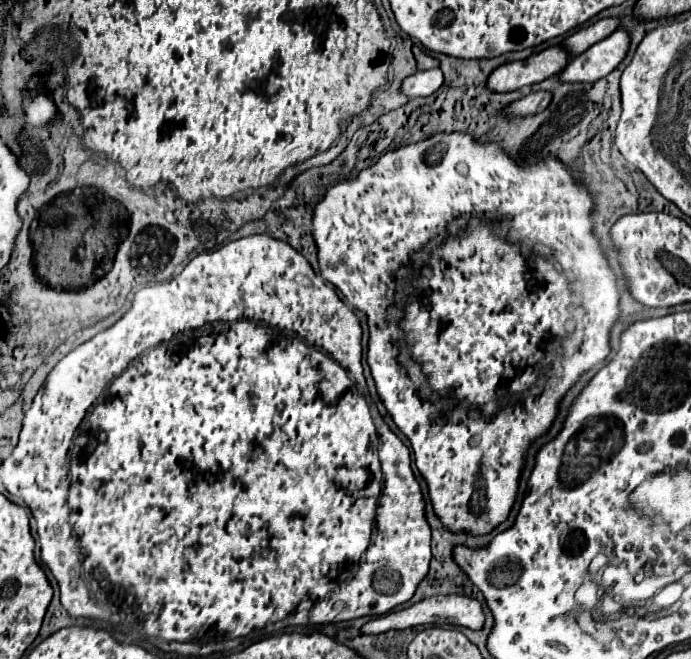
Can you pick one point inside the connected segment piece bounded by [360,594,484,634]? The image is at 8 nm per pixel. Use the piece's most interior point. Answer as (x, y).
(460, 610)

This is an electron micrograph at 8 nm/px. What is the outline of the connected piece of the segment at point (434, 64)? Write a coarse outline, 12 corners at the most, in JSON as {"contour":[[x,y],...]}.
{"contour":[[418,44],[412,48],[418,70],[438,68],[438,60],[428,56]]}

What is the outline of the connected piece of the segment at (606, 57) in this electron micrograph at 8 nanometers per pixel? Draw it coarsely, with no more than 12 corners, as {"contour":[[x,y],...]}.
{"contour":[[616,30],[570,58],[560,84],[596,82],[628,50],[628,32]]}

